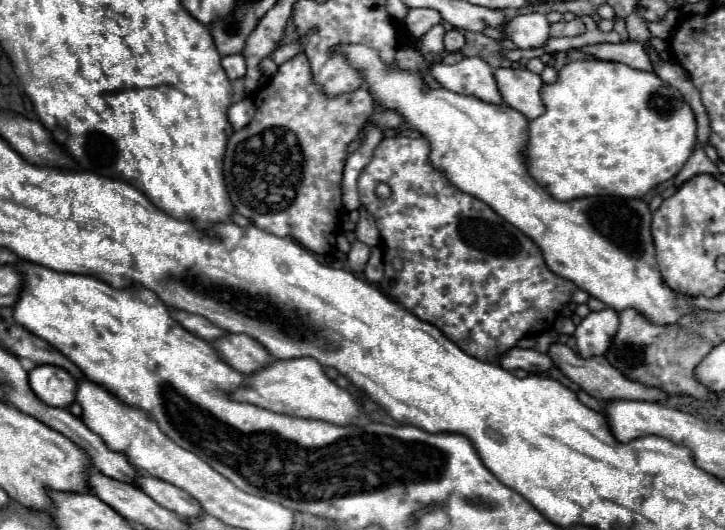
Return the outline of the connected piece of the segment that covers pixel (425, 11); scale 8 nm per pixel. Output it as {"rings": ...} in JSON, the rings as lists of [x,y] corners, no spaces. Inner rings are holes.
{"rings":[[[412,8],[412,10],[408,10],[408,14],[404,18],[404,24],[412,32],[414,38],[420,38],[432,26],[440,24],[440,14],[436,10],[430,10],[430,8]]]}

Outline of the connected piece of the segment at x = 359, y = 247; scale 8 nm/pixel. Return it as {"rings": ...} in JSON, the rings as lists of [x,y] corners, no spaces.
{"rings":[[[356,240],[356,242],[352,244],[350,252],[348,252],[348,264],[350,264],[352,272],[354,272],[354,274],[362,274],[368,258],[370,258],[370,248],[368,248],[364,242],[358,242],[358,240]]]}

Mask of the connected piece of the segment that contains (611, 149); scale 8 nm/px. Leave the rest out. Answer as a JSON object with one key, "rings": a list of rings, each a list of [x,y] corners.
{"rings":[[[594,58],[570,62],[558,72],[558,82],[542,88],[542,100],[546,112],[530,120],[528,170],[536,182],[562,202],[584,196],[644,198],[652,188],[674,178],[696,148],[696,116],[690,104],[654,72]]]}

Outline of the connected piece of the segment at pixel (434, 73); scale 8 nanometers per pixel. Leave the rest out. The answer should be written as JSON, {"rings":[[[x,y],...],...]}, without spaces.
{"rings":[[[462,58],[456,64],[434,62],[430,76],[450,92],[474,96],[490,104],[504,104],[502,94],[496,86],[494,68],[482,58]]]}

